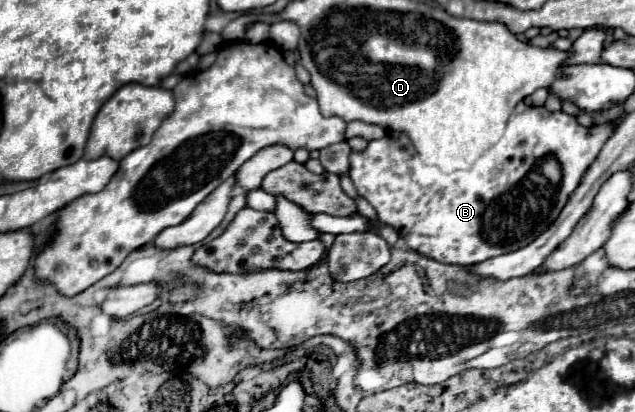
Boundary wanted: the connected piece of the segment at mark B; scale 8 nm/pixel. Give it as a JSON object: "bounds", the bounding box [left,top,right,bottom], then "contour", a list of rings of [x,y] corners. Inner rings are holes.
{"bounds":[350,102,612,266],"contour":[[[518,102],[502,138],[492,144],[470,170],[454,170],[446,174],[438,166],[426,166],[418,158],[410,138],[404,132],[390,132],[380,140],[368,142],[362,152],[352,150],[350,178],[358,194],[374,206],[378,220],[386,226],[392,226],[412,250],[442,264],[472,266],[488,258],[514,252],[538,238],[538,234],[542,234],[542,230],[546,230],[554,218],[558,218],[566,198],[582,180],[586,166],[594,162],[598,150],[612,132],[612,126],[594,126],[588,130],[580,126],[574,116],[564,112],[548,112],[544,106],[526,106],[524,102]],[[548,158],[554,158],[560,168],[558,182],[542,176],[542,164]]]}

